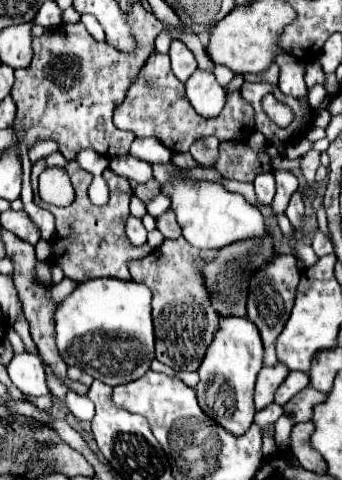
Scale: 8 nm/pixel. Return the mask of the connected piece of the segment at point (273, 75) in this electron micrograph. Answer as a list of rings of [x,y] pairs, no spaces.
[[[273,63],[273,66],[267,68],[263,74],[243,74],[243,78],[245,78],[247,82],[269,82],[269,84],[277,84],[279,66]]]

